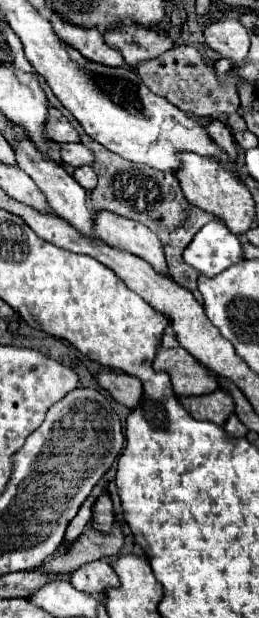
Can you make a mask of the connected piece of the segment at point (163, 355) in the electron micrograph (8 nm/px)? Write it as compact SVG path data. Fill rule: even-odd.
M164 335L152 363L154 371L164 371L172 379L174 393L180 395L204 395L218 389L210 371L198 363L188 351L184 351L176 337Z

